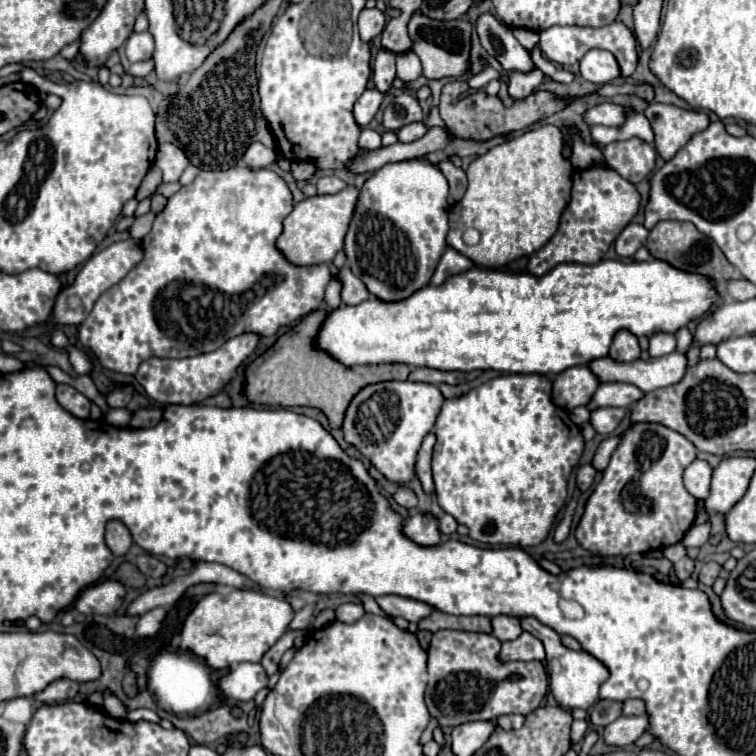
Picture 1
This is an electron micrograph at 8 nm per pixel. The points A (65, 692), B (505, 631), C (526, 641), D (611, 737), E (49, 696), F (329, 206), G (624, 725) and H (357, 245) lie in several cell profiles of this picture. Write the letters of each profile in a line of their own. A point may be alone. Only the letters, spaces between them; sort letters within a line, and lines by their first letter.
A E
B
C
D G
F
H

